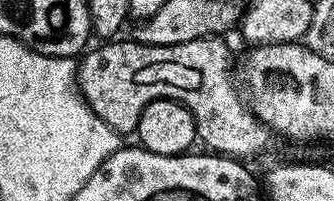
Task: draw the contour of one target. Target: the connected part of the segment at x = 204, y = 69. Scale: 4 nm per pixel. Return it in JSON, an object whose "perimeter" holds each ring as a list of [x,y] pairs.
{"perimeter":[[[222,36],[202,37],[169,47],[143,45],[134,39],[123,40],[111,39],[106,43],[99,43],[96,49],[88,48],[77,61],[79,93],[87,100],[91,110],[101,119],[105,119],[105,123],[109,123],[109,127],[113,127],[116,133],[134,134],[139,128],[141,111],[145,111],[149,103],[157,99],[173,99],[182,103],[193,115],[198,140],[204,141],[208,145],[204,146],[212,154],[248,159],[247,157],[255,157],[266,151],[267,144],[273,140],[273,134],[267,126],[255,120],[255,114],[241,96],[233,76],[233,65],[231,69],[231,53]]]}

